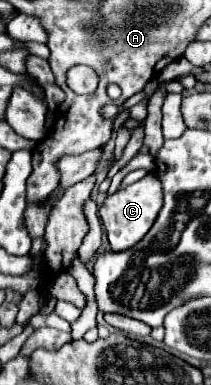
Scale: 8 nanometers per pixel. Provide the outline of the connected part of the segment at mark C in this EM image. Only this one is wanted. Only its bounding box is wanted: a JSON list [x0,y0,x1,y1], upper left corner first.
[98,173,162,251]

